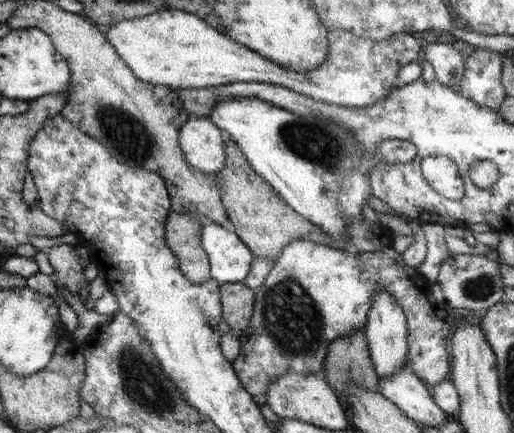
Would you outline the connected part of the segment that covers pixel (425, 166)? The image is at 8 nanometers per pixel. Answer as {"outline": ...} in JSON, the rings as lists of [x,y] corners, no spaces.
{"outline":[[[444,156],[423,158],[421,171],[438,194],[450,200],[460,200],[465,195],[460,170],[450,159]]]}

